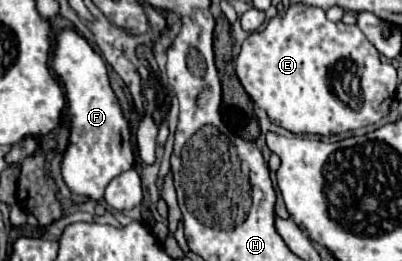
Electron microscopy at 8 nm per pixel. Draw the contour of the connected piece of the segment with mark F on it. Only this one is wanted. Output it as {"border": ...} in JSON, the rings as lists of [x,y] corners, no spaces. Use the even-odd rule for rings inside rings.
{"border":[[[64,28],[56,34],[56,48],[52,58],[52,70],[60,78],[68,94],[70,114],[70,138],[64,152],[60,172],[70,192],[88,196],[88,200],[102,200],[106,190],[106,168],[110,180],[118,174],[134,168],[134,148],[130,140],[130,124],[122,112],[122,106],[110,86],[106,64],[98,52],[80,36],[74,28]],[[108,138],[108,146],[106,146]],[[108,154],[108,158],[106,158]]]}

